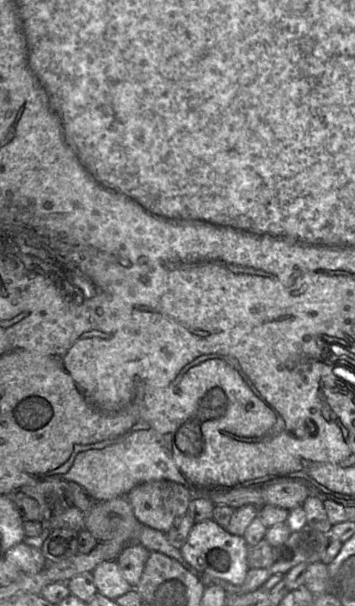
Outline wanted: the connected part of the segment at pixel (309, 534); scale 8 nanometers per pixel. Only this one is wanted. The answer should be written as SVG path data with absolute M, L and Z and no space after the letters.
M307 524L301 530L292 532L283 544L274 547L274 560L267 569L271 572L271 575L286 574L291 568L299 563L321 562L328 534L329 533L324 533L312 528Z

